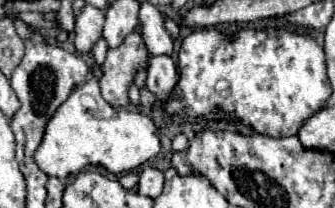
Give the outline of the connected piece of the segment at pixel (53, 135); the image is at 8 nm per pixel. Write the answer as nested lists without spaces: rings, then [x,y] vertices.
[[[93,64],[93,78],[77,86],[47,122],[43,140],[33,156],[47,176],[69,178],[85,166],[103,166],[111,174],[131,172],[159,152],[159,136],[153,120],[141,112],[115,110],[99,92],[101,68]]]

